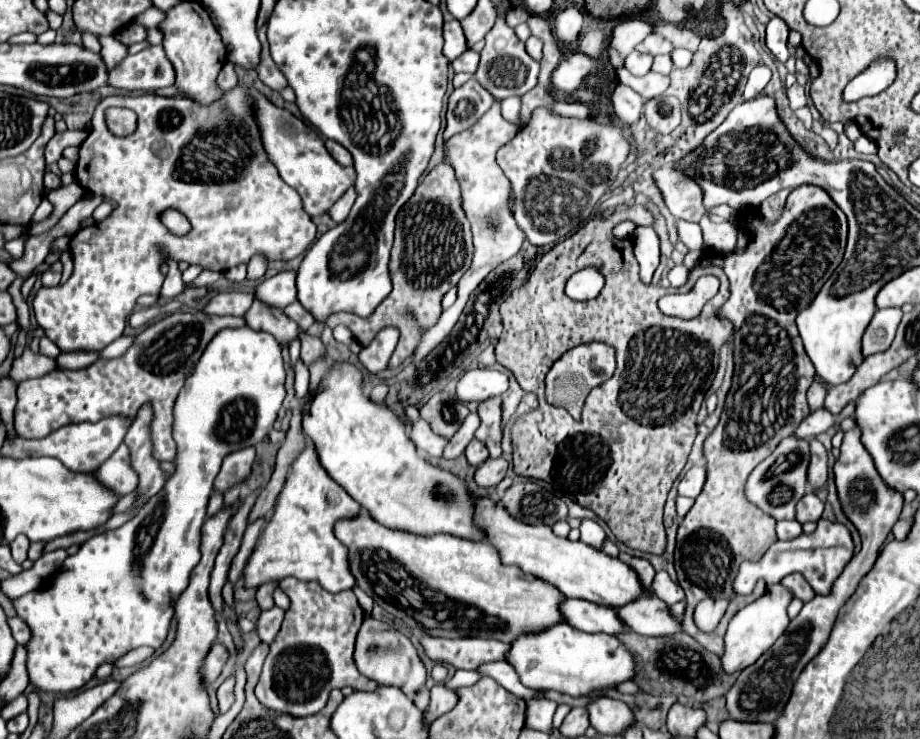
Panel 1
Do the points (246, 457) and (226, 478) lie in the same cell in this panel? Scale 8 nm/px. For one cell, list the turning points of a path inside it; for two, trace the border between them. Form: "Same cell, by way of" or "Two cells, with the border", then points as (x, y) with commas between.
Same cell, by way of (229, 464)

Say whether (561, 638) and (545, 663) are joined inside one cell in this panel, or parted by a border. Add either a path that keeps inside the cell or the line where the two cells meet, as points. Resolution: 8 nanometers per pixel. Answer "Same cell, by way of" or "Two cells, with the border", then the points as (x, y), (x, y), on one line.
Same cell, by way of (548, 647)

